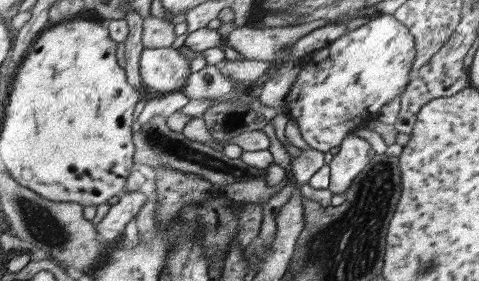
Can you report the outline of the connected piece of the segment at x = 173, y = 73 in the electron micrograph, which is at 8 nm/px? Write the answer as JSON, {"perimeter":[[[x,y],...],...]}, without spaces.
{"perimeter":[[[172,47],[144,48],[139,60],[141,81],[145,89],[159,94],[181,91],[191,75],[190,62]]]}

